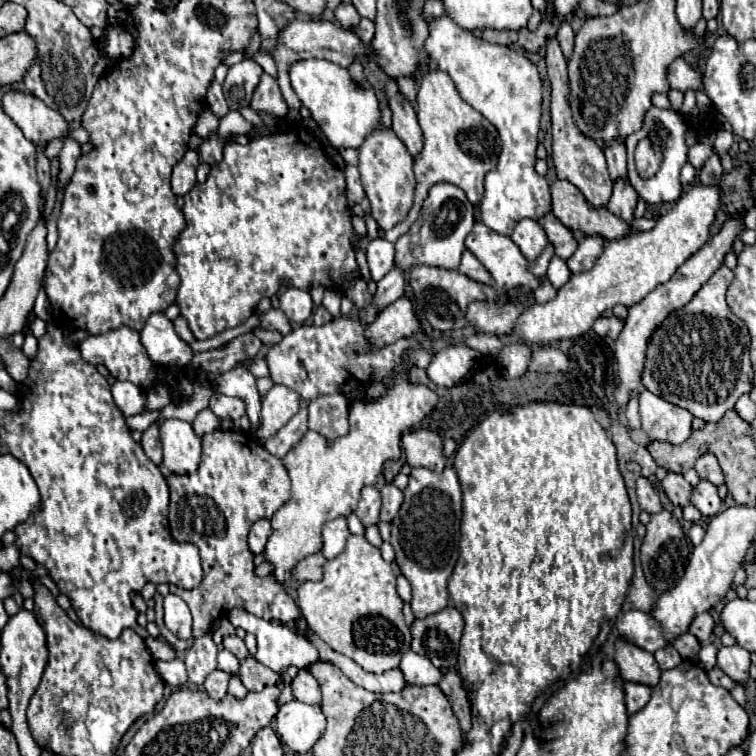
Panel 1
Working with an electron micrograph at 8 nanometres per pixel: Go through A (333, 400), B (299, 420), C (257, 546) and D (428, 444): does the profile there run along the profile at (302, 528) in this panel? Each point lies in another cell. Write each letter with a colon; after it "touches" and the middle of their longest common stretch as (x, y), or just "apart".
A: touches (336, 437)
B: touches (295, 445)
C: touches (268, 537)
D: touches (401, 438)

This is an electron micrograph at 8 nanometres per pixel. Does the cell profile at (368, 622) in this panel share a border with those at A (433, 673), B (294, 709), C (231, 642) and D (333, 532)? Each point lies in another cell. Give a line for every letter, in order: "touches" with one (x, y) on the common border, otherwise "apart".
A: touches (402, 655)
B: apart
C: apart
D: touches (342, 551)

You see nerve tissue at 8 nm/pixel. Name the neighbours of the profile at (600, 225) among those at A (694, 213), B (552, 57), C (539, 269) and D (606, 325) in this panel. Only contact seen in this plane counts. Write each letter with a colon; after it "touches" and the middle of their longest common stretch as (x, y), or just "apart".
A: touches (619, 238)
B: touches (581, 193)
C: apart
D: apart

